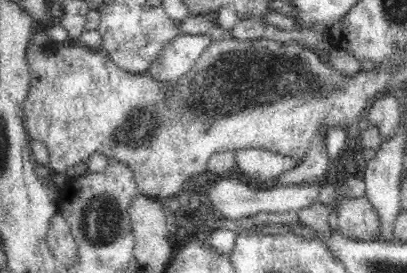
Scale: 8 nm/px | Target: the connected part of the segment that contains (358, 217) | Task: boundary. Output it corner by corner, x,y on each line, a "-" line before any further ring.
362,197
339,199
336,229
350,240
378,241
381,225
370,200

